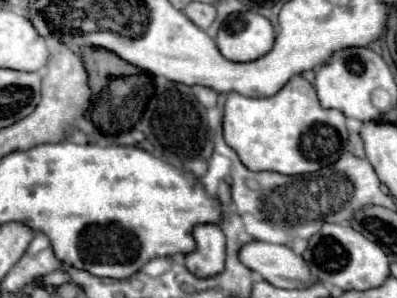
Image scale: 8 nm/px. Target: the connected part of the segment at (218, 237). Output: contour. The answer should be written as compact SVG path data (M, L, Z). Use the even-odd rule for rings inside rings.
M197 225L193 229L197 249L185 255L185 267L195 277L215 277L225 269L225 235L219 225Z

